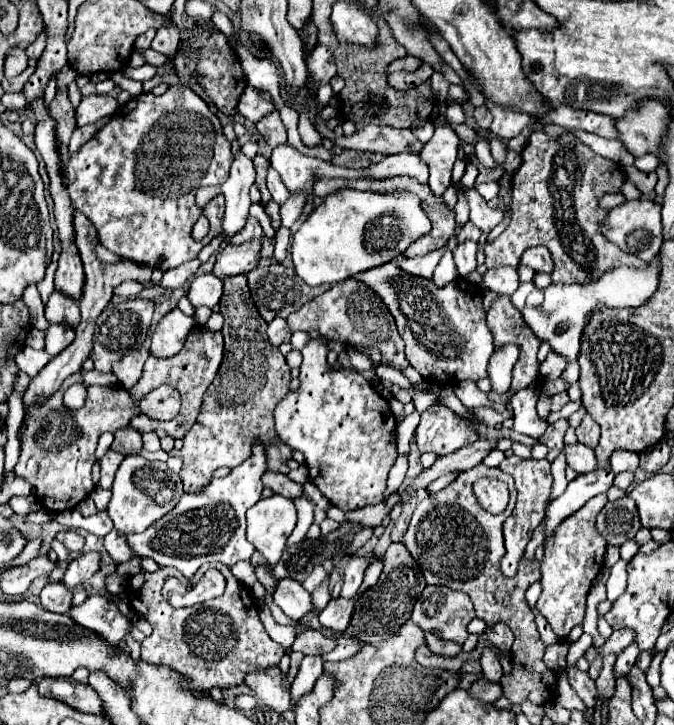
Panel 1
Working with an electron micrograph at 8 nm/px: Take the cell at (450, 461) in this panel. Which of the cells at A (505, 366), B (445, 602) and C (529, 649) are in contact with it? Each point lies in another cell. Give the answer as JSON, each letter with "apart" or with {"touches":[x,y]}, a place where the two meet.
{"A":"apart","B":"apart","C":{"touches":[470,468]}}

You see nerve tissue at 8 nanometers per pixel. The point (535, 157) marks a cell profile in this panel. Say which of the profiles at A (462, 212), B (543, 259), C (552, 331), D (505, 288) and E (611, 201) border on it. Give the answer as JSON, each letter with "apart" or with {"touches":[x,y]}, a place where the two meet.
{"A":"apart","B":{"touches":[535,246]},"C":{"touches":[610,270]},"D":{"touches":[501,266]},"E":{"touches":[602,196]}}

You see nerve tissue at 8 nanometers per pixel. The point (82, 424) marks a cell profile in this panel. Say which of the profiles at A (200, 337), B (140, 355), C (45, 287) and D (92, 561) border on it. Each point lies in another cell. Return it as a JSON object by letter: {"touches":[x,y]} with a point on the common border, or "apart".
{"A":{"touches":[149,392]},"B":{"touches":[123,387]},"C":"apart","D":"apart"}

